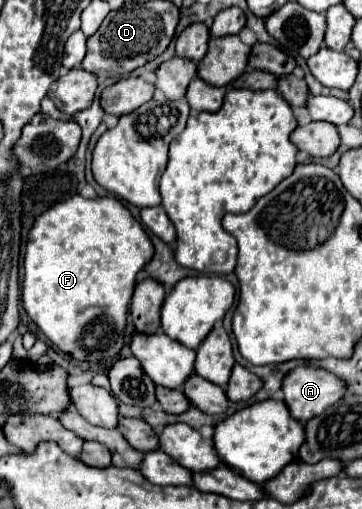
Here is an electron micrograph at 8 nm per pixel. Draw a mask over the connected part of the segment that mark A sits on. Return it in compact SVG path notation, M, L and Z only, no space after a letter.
M298 366L282 382L284 402L292 416L300 422L320 416L328 406L336 404L344 394L344 380L324 368Z

